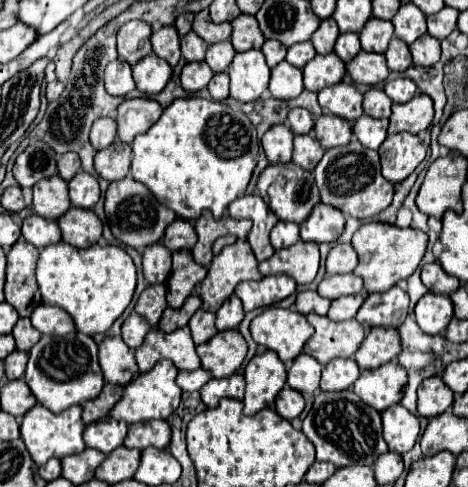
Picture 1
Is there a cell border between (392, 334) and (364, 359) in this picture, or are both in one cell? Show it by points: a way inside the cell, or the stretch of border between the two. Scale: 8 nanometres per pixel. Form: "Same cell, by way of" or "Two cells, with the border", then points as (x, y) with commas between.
Same cell, by way of (376, 343)

